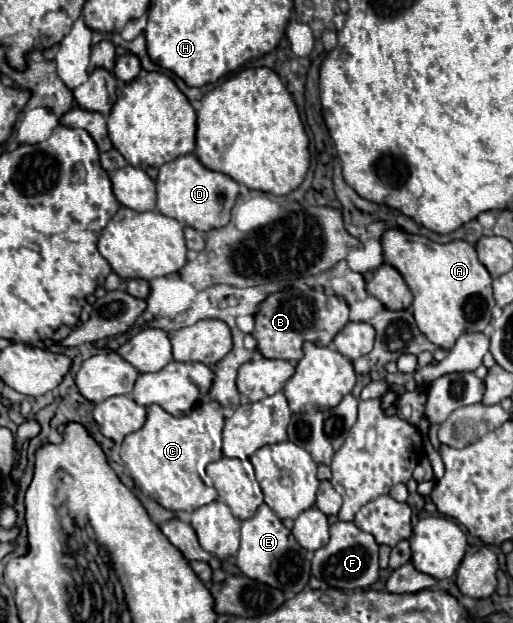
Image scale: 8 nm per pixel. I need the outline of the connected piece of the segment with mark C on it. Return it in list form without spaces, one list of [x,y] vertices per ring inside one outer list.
[[[202,402],[198,404],[190,414],[174,418],[172,414],[168,414],[166,410],[162,410],[160,406],[148,406],[148,416],[146,416],[146,424],[128,434],[128,438],[124,438],[122,448],[120,448],[120,456],[122,462],[126,464],[126,468],[130,470],[132,480],[136,482],[136,486],[150,496],[152,500],[156,500],[158,504],[162,504],[166,510],[172,512],[194,512],[200,506],[206,506],[210,502],[216,500],[216,490],[208,488],[202,478],[196,472],[196,464],[202,456],[210,456],[210,460],[220,458],[222,454],[222,428],[224,428],[224,414],[222,414],[222,406],[218,402]]]

